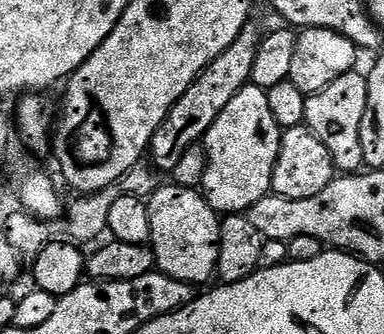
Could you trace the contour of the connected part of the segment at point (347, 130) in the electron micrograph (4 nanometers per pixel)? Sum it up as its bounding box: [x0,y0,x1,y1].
[305,73,367,175]

